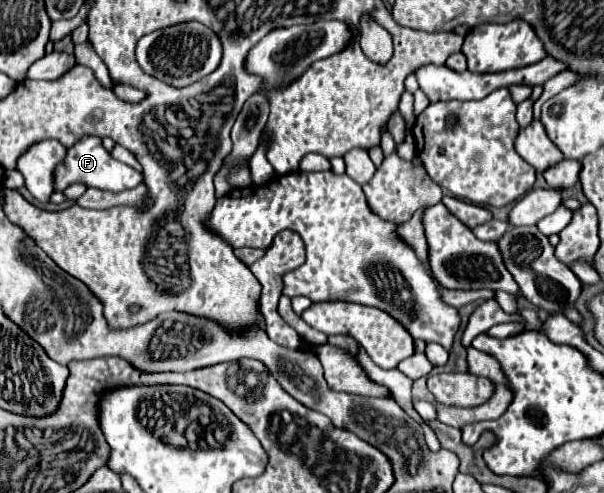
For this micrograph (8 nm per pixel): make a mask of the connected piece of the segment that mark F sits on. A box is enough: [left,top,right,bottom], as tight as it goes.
[53,136,143,192]

